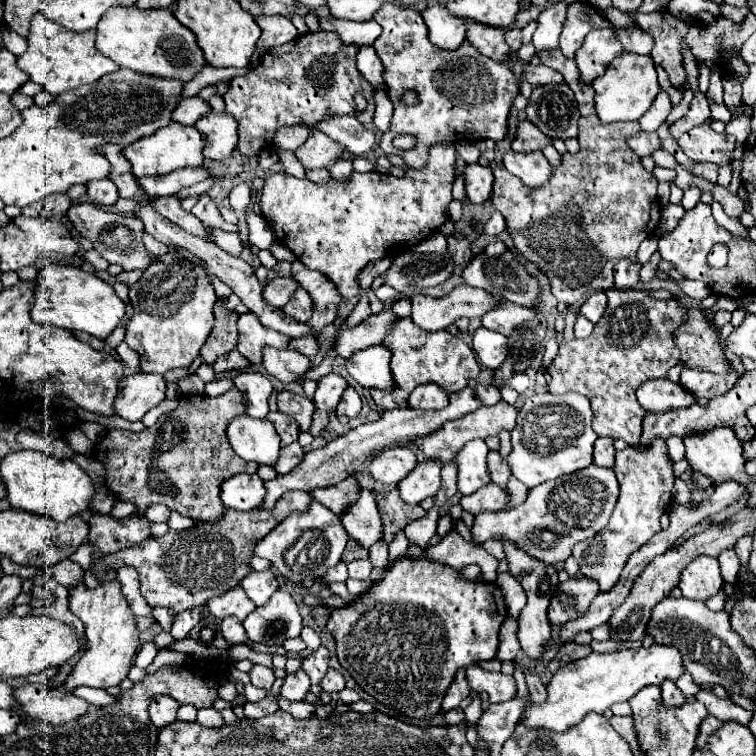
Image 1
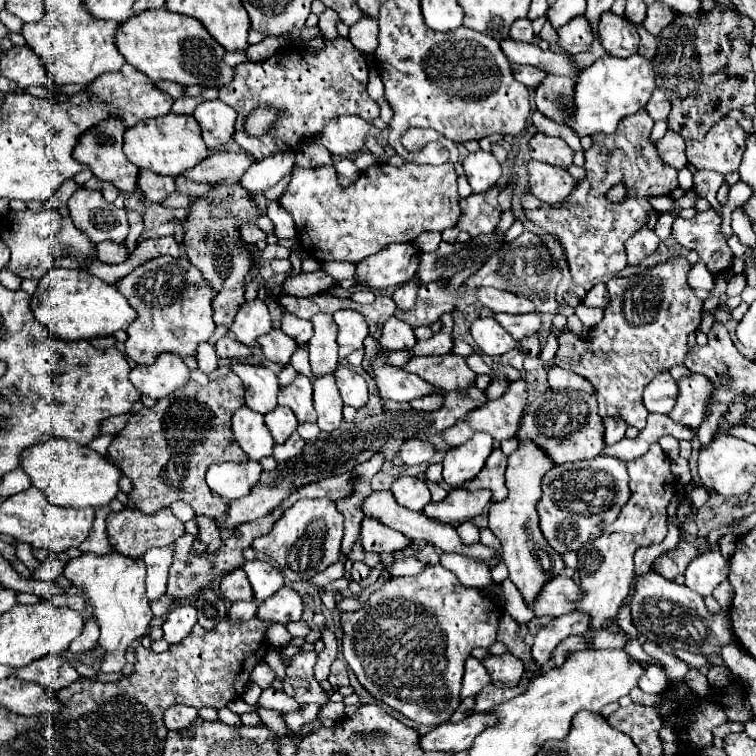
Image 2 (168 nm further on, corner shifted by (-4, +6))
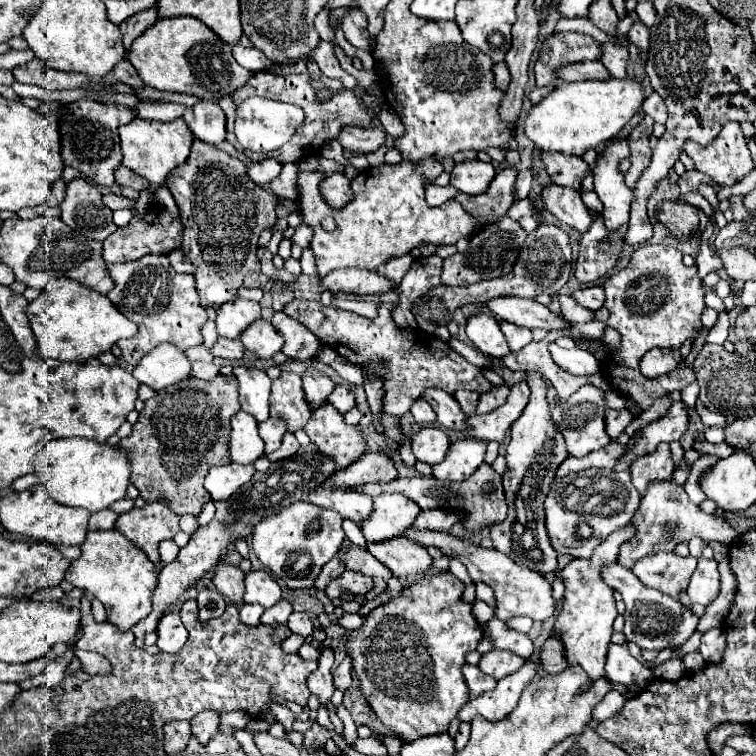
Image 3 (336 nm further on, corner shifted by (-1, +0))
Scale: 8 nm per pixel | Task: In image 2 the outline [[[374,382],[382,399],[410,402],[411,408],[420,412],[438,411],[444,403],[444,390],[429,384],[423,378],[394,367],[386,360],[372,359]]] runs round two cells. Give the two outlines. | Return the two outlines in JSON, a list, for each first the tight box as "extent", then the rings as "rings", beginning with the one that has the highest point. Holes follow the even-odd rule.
[{"extent":[372,359,444,402],"rings":[[[372,359],[372,370],[374,382],[382,399],[410,402],[430,394],[444,396],[444,390],[429,384],[415,373],[391,366],[386,360]]]},{"extent":[410,394,444,413],"rings":[[[430,394],[426,397],[419,397],[410,401],[411,408],[420,412],[430,413],[432,411],[438,411],[444,403],[444,396]]]}]

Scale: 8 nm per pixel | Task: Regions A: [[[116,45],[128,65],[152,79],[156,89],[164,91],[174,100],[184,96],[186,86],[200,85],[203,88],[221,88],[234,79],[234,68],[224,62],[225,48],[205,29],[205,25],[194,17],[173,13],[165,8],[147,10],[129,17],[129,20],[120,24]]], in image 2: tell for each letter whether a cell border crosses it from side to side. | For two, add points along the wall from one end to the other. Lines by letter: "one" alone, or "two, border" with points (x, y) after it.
A: two, border (154, 82), (165, 79), (177, 82), (184, 87)

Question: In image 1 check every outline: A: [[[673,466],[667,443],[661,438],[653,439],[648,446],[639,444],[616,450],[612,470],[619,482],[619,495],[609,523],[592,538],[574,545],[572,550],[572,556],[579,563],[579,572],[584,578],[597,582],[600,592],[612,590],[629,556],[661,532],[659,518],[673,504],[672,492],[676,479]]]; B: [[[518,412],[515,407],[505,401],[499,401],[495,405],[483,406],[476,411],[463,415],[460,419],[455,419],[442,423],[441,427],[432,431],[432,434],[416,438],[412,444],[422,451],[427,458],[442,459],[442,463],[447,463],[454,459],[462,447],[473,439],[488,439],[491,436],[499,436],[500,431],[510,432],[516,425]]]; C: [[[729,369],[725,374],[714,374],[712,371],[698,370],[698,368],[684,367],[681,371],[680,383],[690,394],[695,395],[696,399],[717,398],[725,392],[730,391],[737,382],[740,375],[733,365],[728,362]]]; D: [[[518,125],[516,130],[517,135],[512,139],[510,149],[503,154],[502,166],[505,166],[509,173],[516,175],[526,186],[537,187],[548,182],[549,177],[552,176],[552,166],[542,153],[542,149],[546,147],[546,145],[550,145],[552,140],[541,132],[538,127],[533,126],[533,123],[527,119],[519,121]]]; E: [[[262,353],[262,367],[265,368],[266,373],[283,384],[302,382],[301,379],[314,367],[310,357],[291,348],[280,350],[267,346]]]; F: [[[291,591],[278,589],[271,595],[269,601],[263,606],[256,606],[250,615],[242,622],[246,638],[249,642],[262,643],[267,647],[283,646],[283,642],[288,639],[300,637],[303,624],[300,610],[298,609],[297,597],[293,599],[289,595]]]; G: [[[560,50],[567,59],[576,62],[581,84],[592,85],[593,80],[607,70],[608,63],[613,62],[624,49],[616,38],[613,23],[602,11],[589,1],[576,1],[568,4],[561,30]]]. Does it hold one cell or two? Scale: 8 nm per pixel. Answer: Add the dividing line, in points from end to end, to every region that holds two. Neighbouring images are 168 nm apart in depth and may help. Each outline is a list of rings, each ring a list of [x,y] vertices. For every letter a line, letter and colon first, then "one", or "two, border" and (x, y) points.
A: one
B: one
C: one
D: two, border (510, 148), (522, 153), (528, 153), (531, 150), (541, 151)
E: one
F: one
G: two, border (613, 30), (608, 27), (592, 29), (575, 51), (574, 59)

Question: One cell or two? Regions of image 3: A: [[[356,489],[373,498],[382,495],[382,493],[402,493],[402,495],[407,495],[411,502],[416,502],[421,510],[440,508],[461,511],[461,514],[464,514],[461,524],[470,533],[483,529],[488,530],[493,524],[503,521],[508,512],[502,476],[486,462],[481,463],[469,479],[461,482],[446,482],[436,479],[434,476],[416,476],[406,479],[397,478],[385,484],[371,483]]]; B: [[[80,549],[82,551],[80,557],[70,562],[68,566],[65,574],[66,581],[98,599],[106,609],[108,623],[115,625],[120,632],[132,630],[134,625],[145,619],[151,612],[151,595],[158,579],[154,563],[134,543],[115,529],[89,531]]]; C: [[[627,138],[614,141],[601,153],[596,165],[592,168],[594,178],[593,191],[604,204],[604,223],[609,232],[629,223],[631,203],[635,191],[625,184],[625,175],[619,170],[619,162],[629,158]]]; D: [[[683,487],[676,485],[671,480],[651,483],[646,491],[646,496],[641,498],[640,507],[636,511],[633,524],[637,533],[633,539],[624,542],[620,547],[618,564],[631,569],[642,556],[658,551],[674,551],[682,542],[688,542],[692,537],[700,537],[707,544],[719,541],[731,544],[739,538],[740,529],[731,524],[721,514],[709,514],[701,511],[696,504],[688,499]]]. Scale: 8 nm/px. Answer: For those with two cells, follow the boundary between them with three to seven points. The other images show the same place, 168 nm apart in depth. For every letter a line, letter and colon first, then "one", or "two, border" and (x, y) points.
A: one
B: one
C: one
D: one

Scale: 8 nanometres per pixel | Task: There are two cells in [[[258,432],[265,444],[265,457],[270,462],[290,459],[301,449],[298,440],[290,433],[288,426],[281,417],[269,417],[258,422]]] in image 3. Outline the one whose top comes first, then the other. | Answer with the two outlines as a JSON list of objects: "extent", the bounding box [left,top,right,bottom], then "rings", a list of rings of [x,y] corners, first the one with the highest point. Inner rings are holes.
[{"extent":[258,417,289,454],"rings":[[[269,417],[266,421],[258,422],[258,432],[265,444],[265,454],[280,448],[284,434],[289,432],[288,426],[281,417]]]},{"extent":[265,432,301,462],"rings":[[[286,432],[282,439],[282,443],[280,444],[280,448],[276,449],[276,451],[265,454],[265,457],[270,462],[283,461],[284,459],[294,457],[294,455],[298,454],[300,449],[301,445],[299,445],[294,434]]]}]

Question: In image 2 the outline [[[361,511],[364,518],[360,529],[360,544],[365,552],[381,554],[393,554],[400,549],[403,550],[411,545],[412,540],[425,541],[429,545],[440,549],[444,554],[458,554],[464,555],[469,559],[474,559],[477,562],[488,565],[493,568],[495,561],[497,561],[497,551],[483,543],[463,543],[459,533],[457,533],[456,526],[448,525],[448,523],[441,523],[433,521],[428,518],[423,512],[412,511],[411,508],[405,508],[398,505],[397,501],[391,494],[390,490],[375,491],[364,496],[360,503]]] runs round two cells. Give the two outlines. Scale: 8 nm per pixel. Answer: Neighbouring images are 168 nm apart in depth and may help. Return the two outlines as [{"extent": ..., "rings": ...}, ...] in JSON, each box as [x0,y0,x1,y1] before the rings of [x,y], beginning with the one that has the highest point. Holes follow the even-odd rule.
[{"extent":[360,490,497,568],"rings":[[[372,490],[371,494],[364,496],[360,506],[364,518],[372,518],[375,521],[381,522],[381,524],[387,525],[390,529],[403,533],[409,539],[425,541],[425,543],[435,547],[436,550],[440,549],[443,551],[444,554],[464,555],[469,559],[488,565],[490,568],[493,568],[495,561],[497,561],[497,551],[495,549],[487,547],[487,545],[483,545],[481,542],[471,543],[470,545],[463,543],[459,533],[457,533],[457,529],[455,529],[456,526],[441,523],[437,520],[433,521],[434,519],[428,518],[423,512],[412,511],[411,508],[398,505],[390,490]]]},{"extent":[360,518,411,554],"rings":[[[363,518],[360,529],[360,544],[365,552],[381,554],[393,554],[411,545],[409,539],[390,529],[387,525],[375,521],[372,518]]]}]

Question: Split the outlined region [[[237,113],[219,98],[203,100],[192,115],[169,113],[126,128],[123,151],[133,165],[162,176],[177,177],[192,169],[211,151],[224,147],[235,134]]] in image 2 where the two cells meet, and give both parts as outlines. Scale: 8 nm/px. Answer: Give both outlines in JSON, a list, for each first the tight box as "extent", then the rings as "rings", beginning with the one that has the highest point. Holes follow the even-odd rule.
[{"extent":[192,98,237,152],"rings":[[[219,98],[203,100],[193,111],[192,117],[198,122],[203,142],[210,152],[224,147],[235,134],[237,113]]]},{"extent":[123,113,210,177],"rings":[[[174,113],[143,120],[133,127],[126,128],[123,151],[127,159],[139,170],[149,169],[150,172],[170,177],[177,177],[192,169],[210,153],[203,142],[195,117]]]}]

